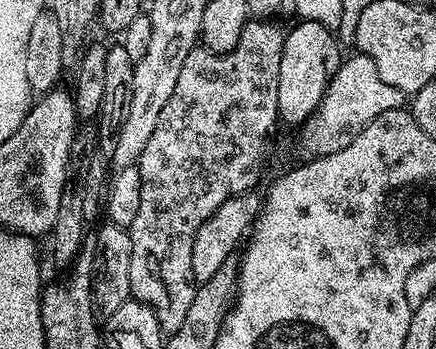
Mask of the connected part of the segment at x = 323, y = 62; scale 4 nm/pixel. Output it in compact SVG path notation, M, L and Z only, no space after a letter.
M302 19L291 31L285 32L280 57L278 82L278 117L284 124L301 125L320 105L330 78L338 72L340 54L335 32L316 21Z

